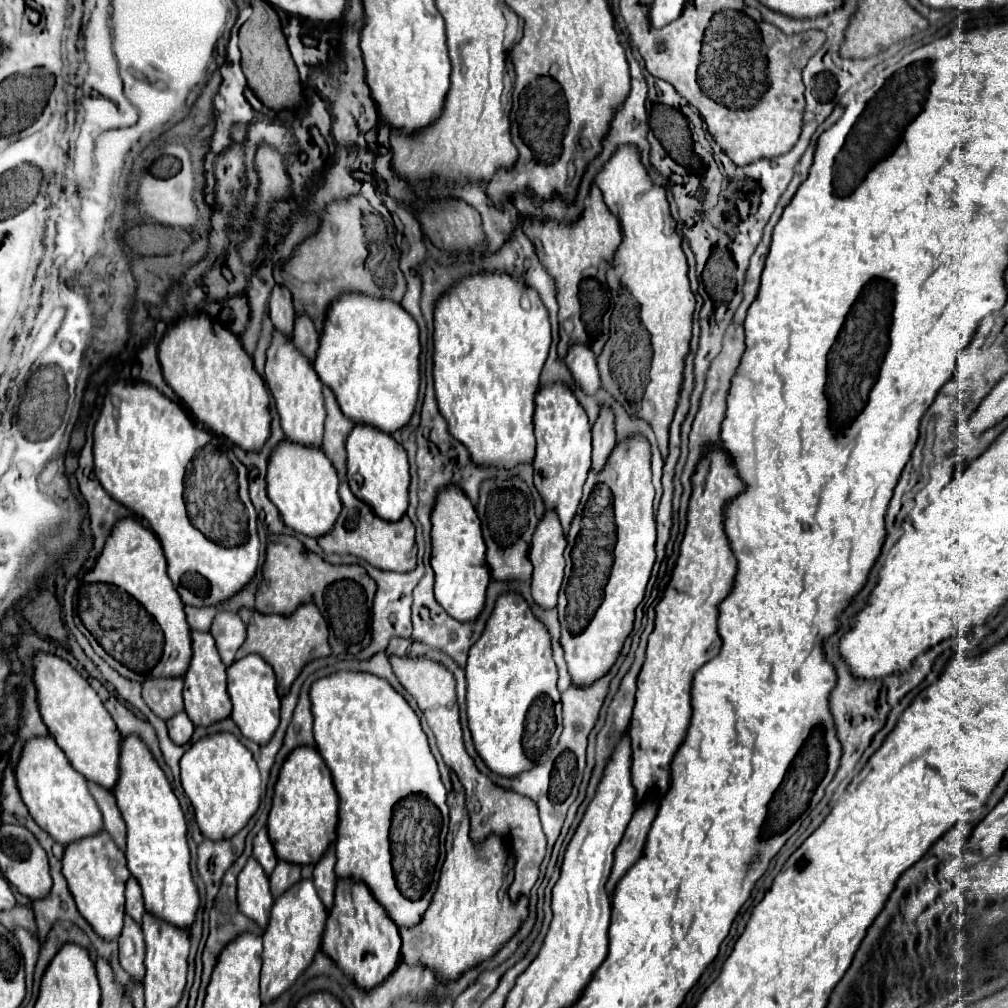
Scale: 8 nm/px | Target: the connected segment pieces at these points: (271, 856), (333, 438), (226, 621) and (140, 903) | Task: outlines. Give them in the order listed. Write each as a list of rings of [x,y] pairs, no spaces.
[[[262,828],[262,830],[258,832],[258,836],[254,838],[254,858],[262,864],[266,876],[270,876],[270,872],[272,872],[274,866],[278,864],[278,858],[276,858],[276,854],[274,854],[272,842],[270,842],[270,838],[268,838],[268,834],[266,834],[264,828]]]
[[[324,386],[324,400],[326,400],[326,436],[324,436],[324,454],[330,458],[334,468],[338,470],[340,482],[346,482],[346,434],[354,428],[350,420],[342,414],[334,392]]]
[[[220,610],[212,622],[210,634],[216,640],[222,662],[226,666],[232,666],[236,660],[236,652],[244,644],[244,638],[246,638],[246,628],[244,628],[240,616]]]
[[[130,878],[126,882],[126,914],[130,918],[134,918],[138,924],[142,924],[144,900],[142,900],[142,892],[140,892],[140,886],[138,886],[136,878]]]

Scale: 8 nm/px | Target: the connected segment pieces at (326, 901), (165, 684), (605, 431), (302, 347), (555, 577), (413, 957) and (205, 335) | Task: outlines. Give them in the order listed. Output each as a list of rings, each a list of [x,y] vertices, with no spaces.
[[[330,846],[330,850],[314,866],[314,886],[316,886],[316,892],[318,892],[318,896],[320,896],[326,910],[332,908],[334,894],[336,894],[334,864],[336,864],[336,854],[334,854],[334,846]]]
[[[182,678],[146,680],[146,684],[142,684],[142,696],[158,718],[170,720],[172,716],[184,712],[182,688],[184,688]]]
[[[604,410],[598,418],[598,422],[592,428],[592,468],[594,472],[600,472],[612,454],[616,446],[616,436],[614,436],[614,416],[610,410]]]
[[[296,316],[296,326],[294,326],[294,344],[296,348],[310,360],[314,362],[314,356],[318,354],[318,332],[308,316]]]
[[[546,512],[542,522],[536,528],[534,544],[530,548],[530,562],[534,566],[532,598],[544,610],[552,610],[558,604],[558,592],[560,592],[560,586],[562,586],[562,580],[564,580],[564,568],[566,568],[564,548],[566,548],[566,538],[562,534],[562,526],[560,526],[560,522],[558,522],[554,512]]]
[[[452,774],[452,786],[454,790],[448,794],[448,808],[450,808],[450,830],[446,840],[446,860],[440,872],[438,892],[434,894],[434,900],[430,908],[426,910],[426,916],[422,924],[414,928],[400,928],[402,936],[402,960],[410,966],[426,966],[434,972],[440,984],[448,984],[458,980],[464,972],[480,964],[482,960],[490,960],[498,954],[498,950],[520,930],[520,926],[528,918],[528,902],[526,898],[520,898],[516,904],[508,896],[508,888],[512,884],[514,872],[512,866],[512,854],[506,850],[506,844],[498,836],[490,836],[482,846],[474,846],[468,832],[468,814],[464,808],[464,788],[458,782],[456,774]]]
[[[200,314],[168,330],[168,334],[160,344],[158,358],[160,358],[164,380],[178,394],[180,402],[198,422],[202,422],[210,432],[226,436],[232,444],[236,444],[244,452],[260,452],[264,448],[266,440],[270,438],[270,424],[272,424],[270,396],[262,376],[254,370],[254,362],[242,348],[236,334],[232,334],[222,324],[210,320],[208,316]]]

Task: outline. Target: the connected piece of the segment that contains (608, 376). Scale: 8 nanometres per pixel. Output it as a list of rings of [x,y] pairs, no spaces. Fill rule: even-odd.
[[[620,148],[616,156],[604,166],[604,170],[596,176],[596,186],[604,194],[604,202],[610,212],[618,218],[622,228],[622,244],[614,256],[614,266],[608,272],[608,286],[614,298],[614,314],[612,322],[616,324],[614,336],[606,342],[602,354],[598,356],[598,370],[604,388],[608,394],[618,400],[624,410],[642,418],[650,424],[656,434],[662,458],[668,458],[668,436],[670,422],[674,418],[682,380],[684,380],[684,360],[690,352],[692,340],[692,314],[696,308],[696,298],[690,290],[688,282],[688,264],[680,246],[680,236],[676,234],[676,222],[670,216],[670,208],[666,202],[664,188],[658,188],[650,182],[646,168],[642,166],[638,152],[634,148]]]

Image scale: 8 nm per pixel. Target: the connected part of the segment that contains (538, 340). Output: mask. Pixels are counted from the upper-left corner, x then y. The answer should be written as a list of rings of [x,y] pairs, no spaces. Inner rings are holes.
[[[506,274],[470,276],[470,278],[462,280],[458,286],[454,286],[452,290],[448,290],[438,300],[436,310],[434,310],[434,388],[436,388],[436,400],[438,400],[438,408],[440,408],[442,416],[448,422],[450,434],[468,448],[470,460],[474,460],[474,464],[478,464],[482,468],[494,466],[494,468],[510,470],[518,464],[530,464],[534,460],[534,448],[536,448],[536,440],[534,440],[534,398],[536,398],[536,392],[538,392],[538,386],[540,386],[540,374],[542,374],[542,366],[544,366],[546,356],[548,356],[550,342],[552,342],[552,336],[550,336],[548,310],[544,308],[538,294],[534,290],[526,288],[526,284],[520,278],[506,276]]]

